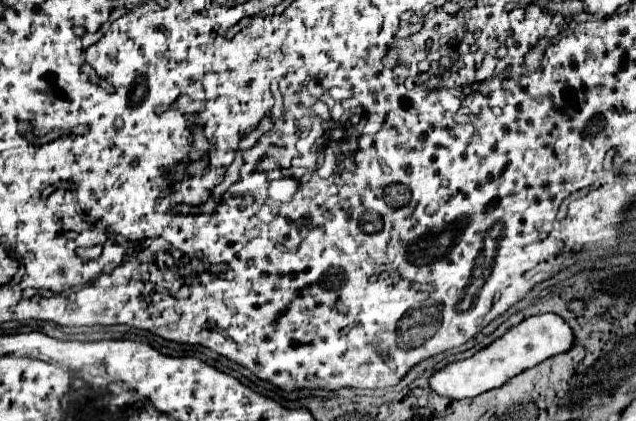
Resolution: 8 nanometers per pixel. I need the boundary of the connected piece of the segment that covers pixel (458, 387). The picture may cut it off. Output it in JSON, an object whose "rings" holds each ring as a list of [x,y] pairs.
{"rings":[[[558,314],[530,316],[530,318],[524,318],[520,324],[512,326],[504,336],[494,340],[490,346],[478,350],[474,356],[452,362],[452,364],[444,366],[442,370],[434,372],[428,380],[428,384],[440,396],[474,398],[490,388],[502,386],[508,378],[520,374],[522,370],[532,368],[554,354],[566,352],[572,342],[574,342],[574,334],[562,316],[558,316]]]}

